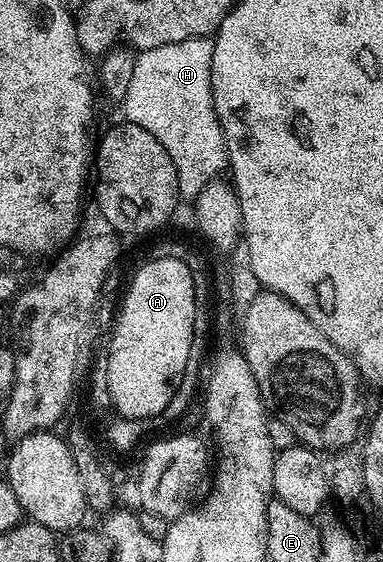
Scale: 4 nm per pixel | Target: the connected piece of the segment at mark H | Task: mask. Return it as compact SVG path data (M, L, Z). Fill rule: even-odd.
M213 39L185 40L172 42L166 46L156 46L147 52L138 52L134 56L132 78L128 82L125 119L136 126L144 126L164 150L168 150L168 158L172 158L172 166L176 166L178 179L178 195L183 201L193 201L195 196L214 180L219 179L227 171L226 139L218 121L212 98L212 50Z

